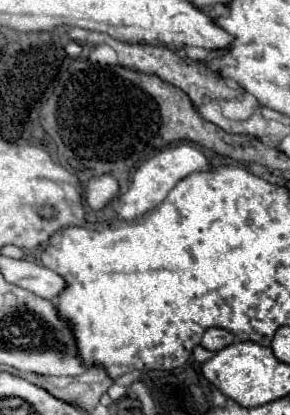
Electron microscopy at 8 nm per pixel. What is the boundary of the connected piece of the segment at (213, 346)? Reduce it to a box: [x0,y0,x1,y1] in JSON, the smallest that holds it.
[202,329,234,351]

